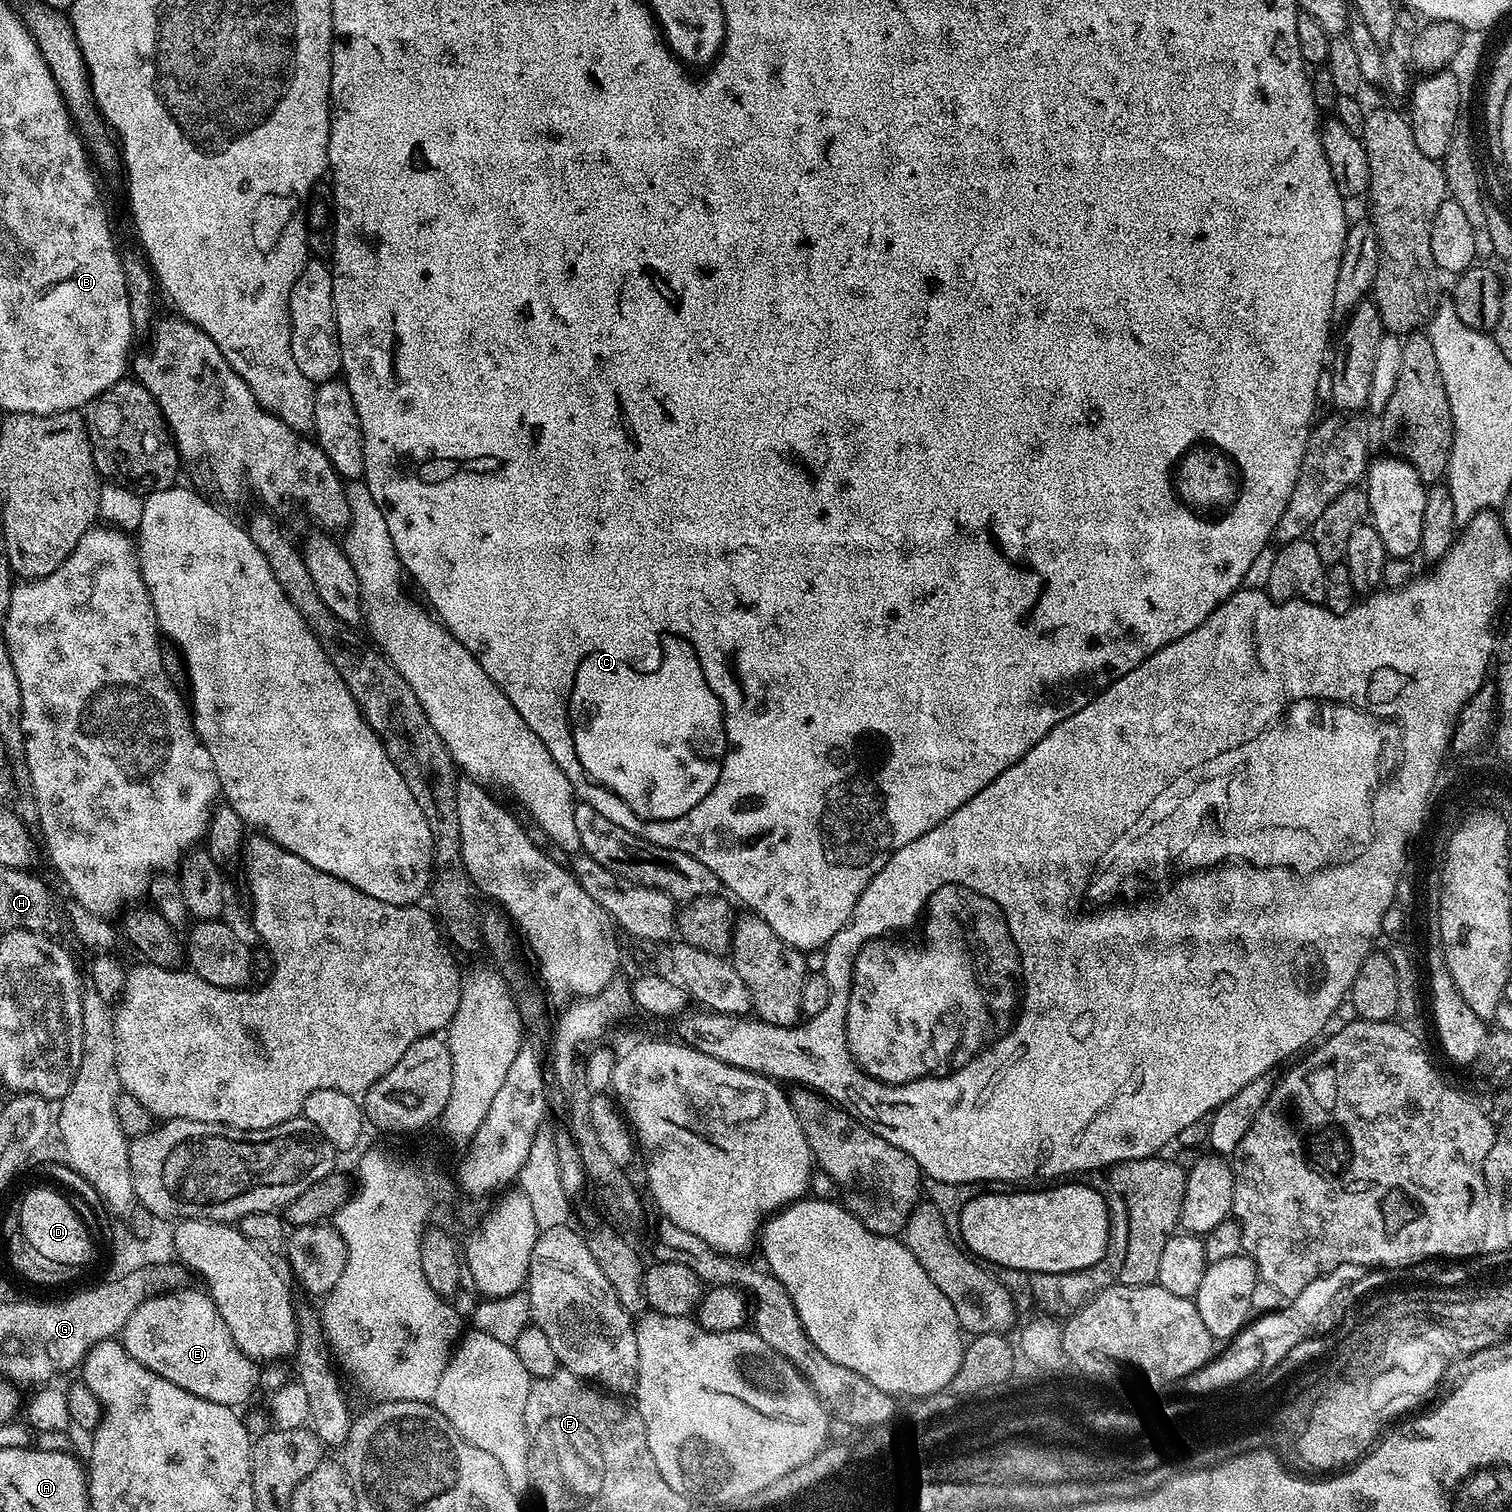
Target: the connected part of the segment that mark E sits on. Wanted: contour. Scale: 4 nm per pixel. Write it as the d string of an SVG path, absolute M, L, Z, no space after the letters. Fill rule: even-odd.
M184 1286L143 1300L123 1326L123 1346L166 1382L174 1382L174 1386L182 1386L182 1390L190 1390L198 1398L239 1409L256 1392L260 1380L257 1361L236 1345L207 1291L199 1291Z

